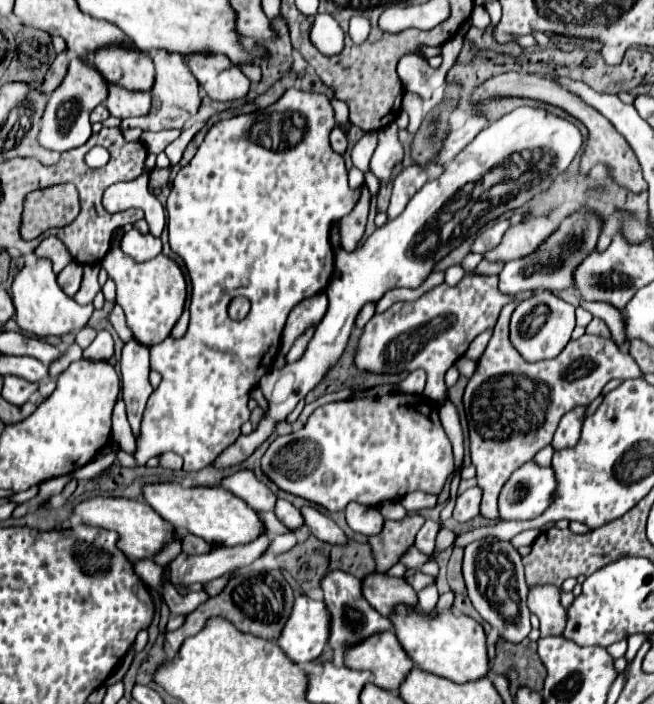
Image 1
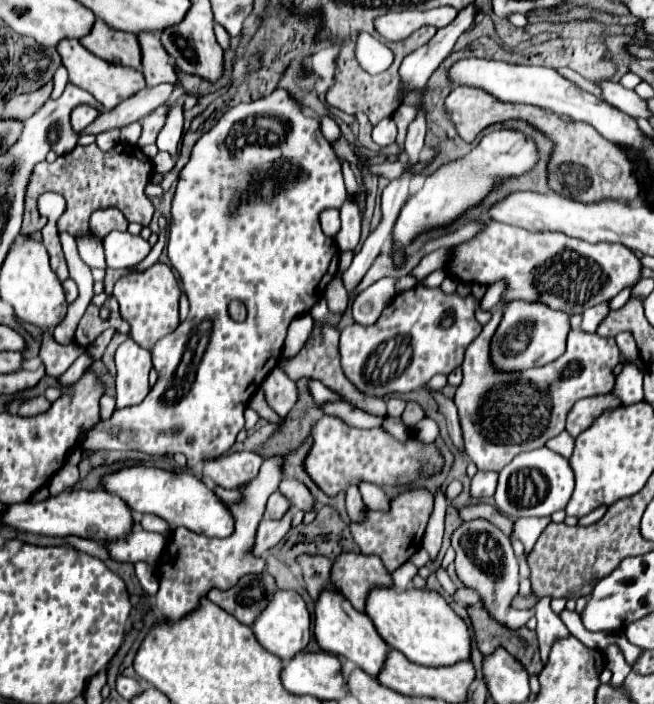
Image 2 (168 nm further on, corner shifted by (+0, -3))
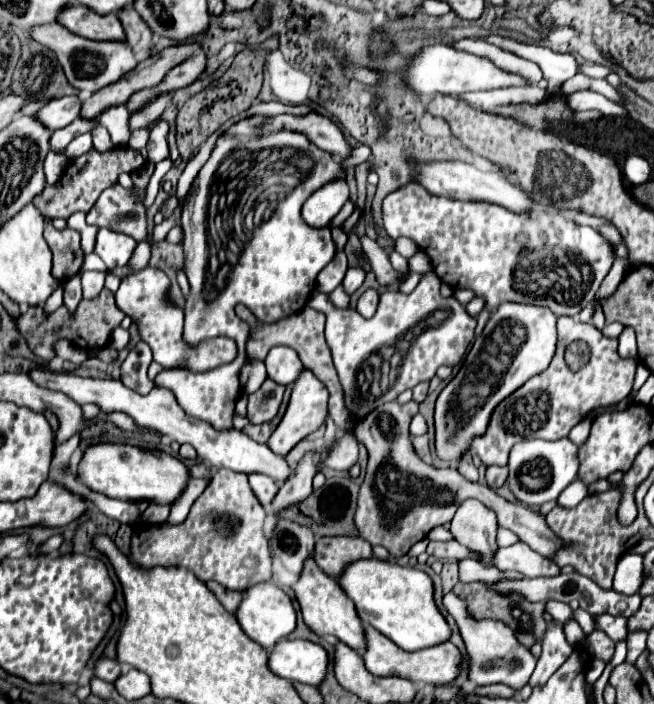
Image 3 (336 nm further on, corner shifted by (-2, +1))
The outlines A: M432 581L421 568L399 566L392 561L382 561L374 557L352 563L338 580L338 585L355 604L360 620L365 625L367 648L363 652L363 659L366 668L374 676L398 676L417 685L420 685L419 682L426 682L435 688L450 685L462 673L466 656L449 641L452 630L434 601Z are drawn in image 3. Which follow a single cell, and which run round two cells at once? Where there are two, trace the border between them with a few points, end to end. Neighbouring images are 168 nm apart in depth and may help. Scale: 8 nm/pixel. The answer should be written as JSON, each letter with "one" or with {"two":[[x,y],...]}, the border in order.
{"A":{"two":[[365,625],[375,628],[408,651],[422,650],[437,643],[448,642]]}}

